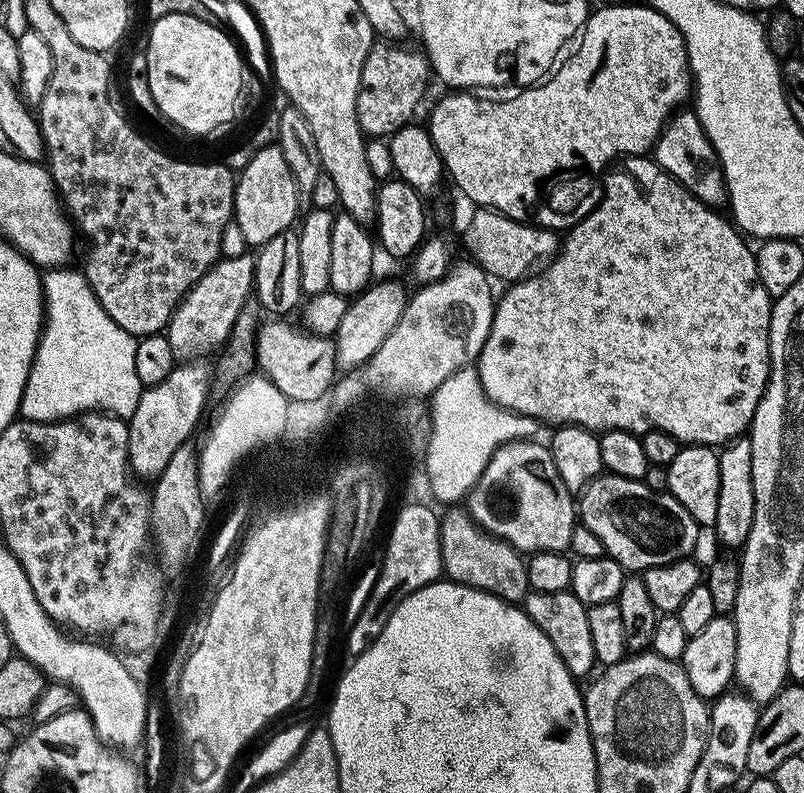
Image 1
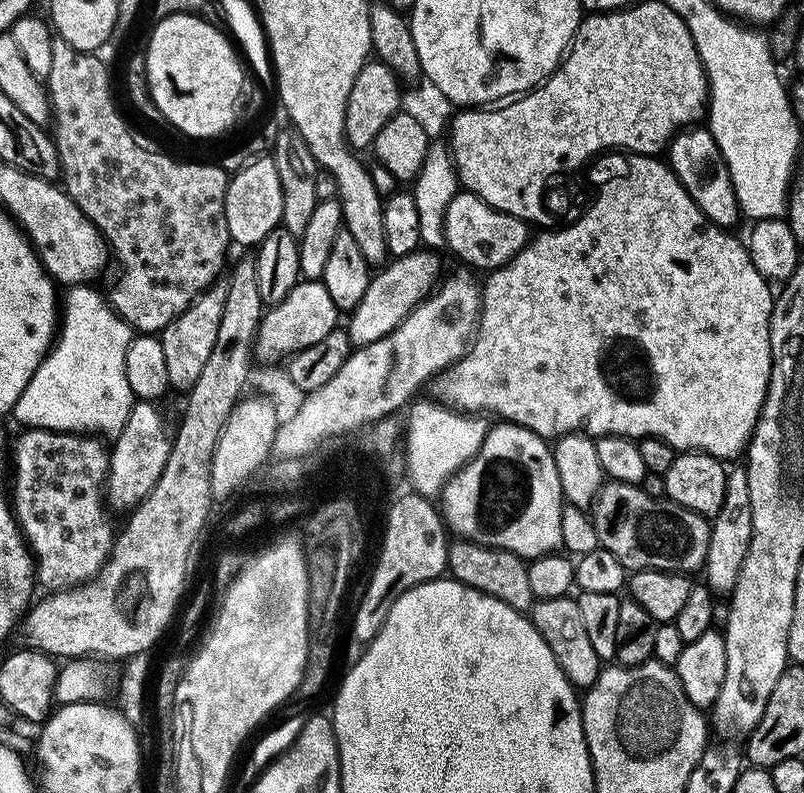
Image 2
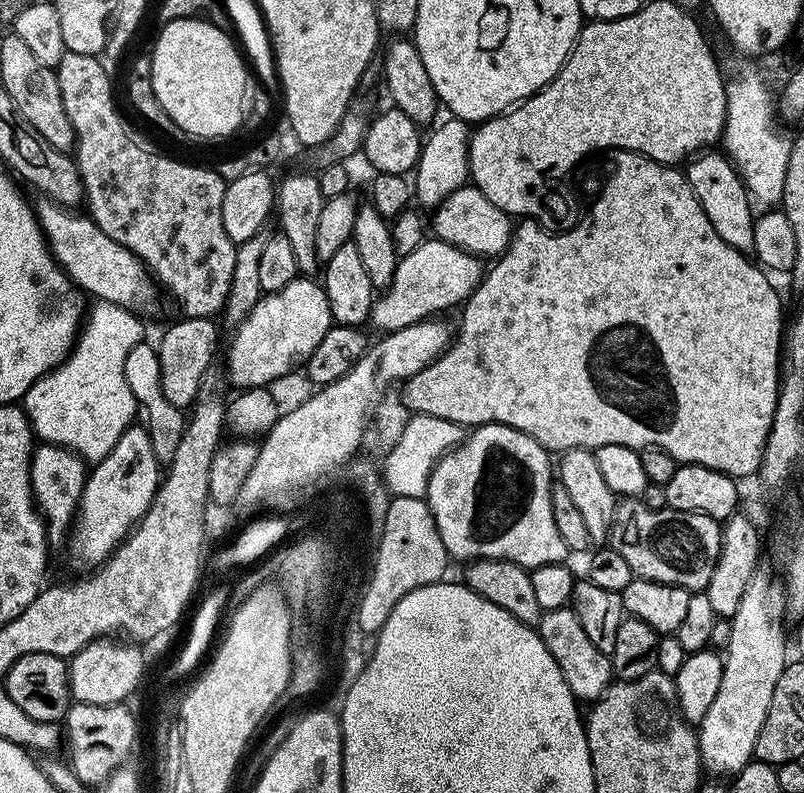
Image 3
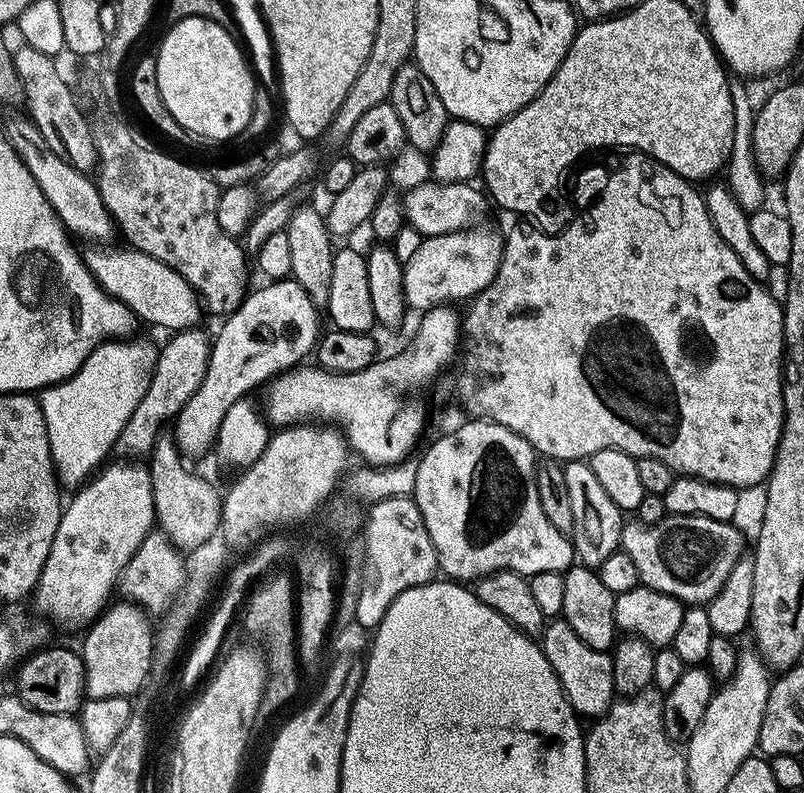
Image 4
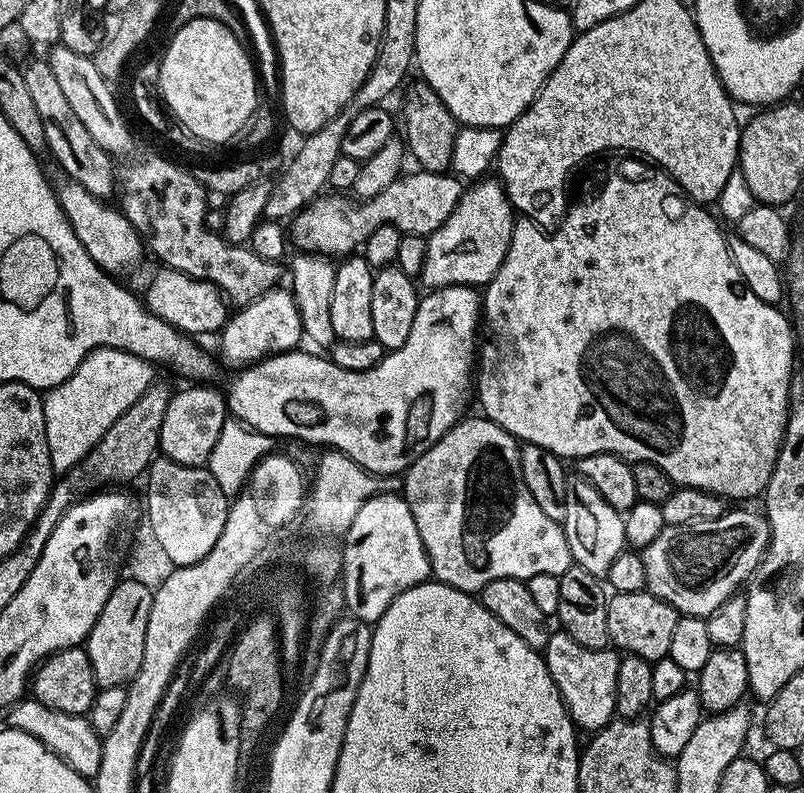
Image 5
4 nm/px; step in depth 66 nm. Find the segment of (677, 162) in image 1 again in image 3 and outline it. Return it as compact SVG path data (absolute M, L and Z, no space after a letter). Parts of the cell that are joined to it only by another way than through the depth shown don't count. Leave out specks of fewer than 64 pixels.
M701 151L687 161L688 185L694 190L694 198L698 198L706 218L710 218L710 226L713 226L718 236L739 252L753 253L754 222L756 221L754 211L752 212L754 201L748 195L748 188L744 185L744 179L740 177L736 165L723 151L720 151L721 153L716 151Z

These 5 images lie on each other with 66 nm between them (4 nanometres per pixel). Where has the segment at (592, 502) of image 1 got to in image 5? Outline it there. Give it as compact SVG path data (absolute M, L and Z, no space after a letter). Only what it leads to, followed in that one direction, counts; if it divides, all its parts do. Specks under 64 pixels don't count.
M728 510L722 518L714 518L714 522L665 526L662 534L654 538L654 542L650 542L650 546L642 549L646 566L647 591L653 592L662 602L674 606L681 616L705 618L713 616L731 596L741 591L745 582L752 579L756 567L764 559L764 553L768 550L772 528L768 525L767 516L759 511L756 512Z

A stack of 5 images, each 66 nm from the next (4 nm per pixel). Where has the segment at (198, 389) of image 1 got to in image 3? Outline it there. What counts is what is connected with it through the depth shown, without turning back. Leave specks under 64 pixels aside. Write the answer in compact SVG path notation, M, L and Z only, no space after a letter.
M147 427L127 428L110 454L106 454L106 458L99 460L87 473L79 511L66 540L73 562L87 570L103 564L147 514L161 479L162 465L155 457Z

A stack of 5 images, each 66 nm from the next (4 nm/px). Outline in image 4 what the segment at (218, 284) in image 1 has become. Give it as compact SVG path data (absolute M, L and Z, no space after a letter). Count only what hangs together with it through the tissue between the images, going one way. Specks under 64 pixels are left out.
M195 327L186 328L183 332L173 332L167 337L169 340L158 348L158 359L151 369L144 397L138 402L134 414L120 434L118 448L128 455L125 457L147 457L155 446L155 440L165 429L164 422L175 418L182 410L182 406L186 406L186 402L194 398L198 386L202 386L202 378L206 378L208 359L212 353L212 340L206 333L200 331L199 327Z

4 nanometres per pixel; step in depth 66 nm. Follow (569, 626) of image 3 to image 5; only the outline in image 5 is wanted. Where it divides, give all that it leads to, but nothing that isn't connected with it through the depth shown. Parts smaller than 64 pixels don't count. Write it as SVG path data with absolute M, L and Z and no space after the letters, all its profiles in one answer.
M556 630L548 637L544 657L573 723L589 732L604 728L615 715L619 655L608 648L584 647L563 630Z

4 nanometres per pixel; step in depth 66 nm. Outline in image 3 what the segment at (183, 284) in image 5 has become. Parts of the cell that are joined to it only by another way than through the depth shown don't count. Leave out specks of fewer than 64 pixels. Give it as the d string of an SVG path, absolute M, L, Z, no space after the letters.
M49 198L40 199L35 201L34 211L40 229L44 231L48 249L64 273L75 281L82 292L96 300L105 300L129 310L141 310L155 298L157 281L144 263L130 250L126 250L126 246L114 242L114 238L103 232L91 216L83 211L64 207Z

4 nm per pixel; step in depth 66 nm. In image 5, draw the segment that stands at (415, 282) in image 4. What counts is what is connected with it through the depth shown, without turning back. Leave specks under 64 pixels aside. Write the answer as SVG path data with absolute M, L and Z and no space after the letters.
M480 178L465 187L454 214L427 237L426 262L418 277L425 289L435 290L446 286L487 286L492 281L506 250L510 246L510 234L514 223L514 209L499 179Z

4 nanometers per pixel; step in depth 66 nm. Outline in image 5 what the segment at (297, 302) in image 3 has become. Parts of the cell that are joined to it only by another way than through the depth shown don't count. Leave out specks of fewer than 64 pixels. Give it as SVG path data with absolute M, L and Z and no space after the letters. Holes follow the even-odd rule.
M273 290L262 298L243 305L240 312L231 317L219 333L220 352L228 364L247 366L267 356L277 356L279 352L290 352L301 343L304 331L298 314L298 306L291 291ZM188 386L185 392L173 391L166 418L162 418L159 451L174 463L196 468L207 465L214 442L218 442L218 434L222 434L226 419L226 396L223 391L215 392L208 387L212 386Z

